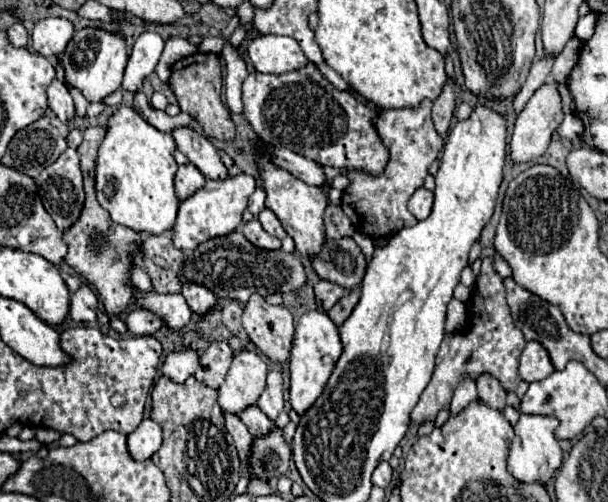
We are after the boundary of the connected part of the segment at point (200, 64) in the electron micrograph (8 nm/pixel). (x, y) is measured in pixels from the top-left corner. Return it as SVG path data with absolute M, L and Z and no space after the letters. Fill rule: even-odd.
M195 52L195 54L179 60L171 70L169 88L175 94L181 110L191 114L203 126L205 136L211 136L217 140L233 140L235 124L231 120L229 110L223 106L223 102L219 98L219 94L221 94L221 64L219 64L217 54Z

